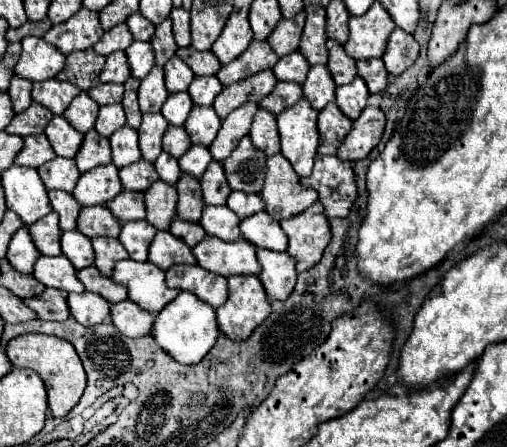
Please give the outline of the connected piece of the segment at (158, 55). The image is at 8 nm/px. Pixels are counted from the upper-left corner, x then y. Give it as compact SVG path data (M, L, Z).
M165 19L161 25L157 25L155 35L151 37L151 45L155 49L155 63L165 65L177 51L177 43L171 33L171 19Z

